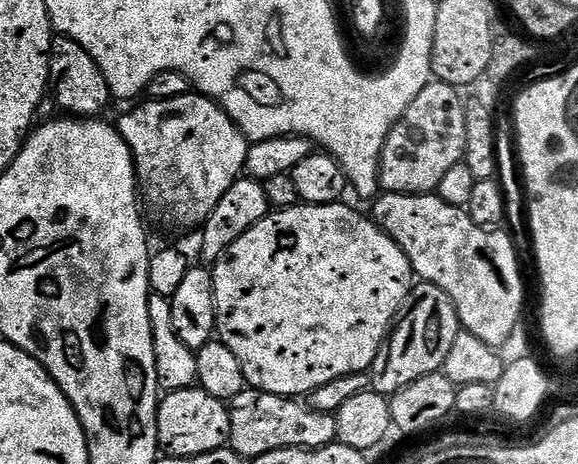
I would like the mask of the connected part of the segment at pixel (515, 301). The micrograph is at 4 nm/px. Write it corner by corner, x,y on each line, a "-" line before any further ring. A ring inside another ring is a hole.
380,192
373,204
375,206
369,210
371,220
402,247
411,268
415,270
416,278
428,285
441,287
441,291
449,295
459,316
460,326
466,332
477,335
481,343
503,347
514,335
519,325
519,316
523,313
523,277
519,274
519,257
515,254
515,245
510,235
504,231
477,227
466,208
451,206
438,195

